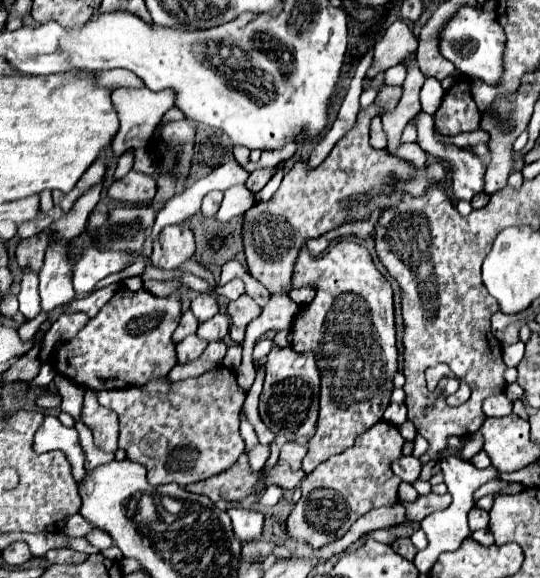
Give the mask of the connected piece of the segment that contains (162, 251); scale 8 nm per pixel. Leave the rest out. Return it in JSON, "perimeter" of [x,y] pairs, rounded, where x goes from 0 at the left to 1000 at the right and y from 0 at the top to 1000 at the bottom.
{"perimeter":[[[346,386],[309,389],[283,417],[280,452],[294,465],[324,465],[361,438],[357,400]]]}

